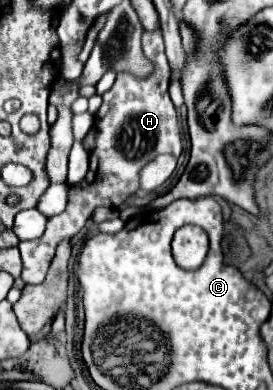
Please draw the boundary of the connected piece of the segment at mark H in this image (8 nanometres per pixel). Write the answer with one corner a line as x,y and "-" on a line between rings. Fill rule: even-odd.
161,30
143,32
143,54
147,60
153,62
153,72
145,78
137,78
129,72
119,72
115,84
109,88
109,92
103,94
103,104
95,114
95,148
89,154
89,172
85,182
69,186
67,208
59,216
49,218
47,230
41,238
19,242
23,260
21,278
25,284
39,284
45,280
57,244
63,238
71,238
73,234
77,234
91,218
95,208
121,208
125,200
139,190
139,172
147,162
151,162
159,154
181,154
177,114
167,92
171,68
165,56

